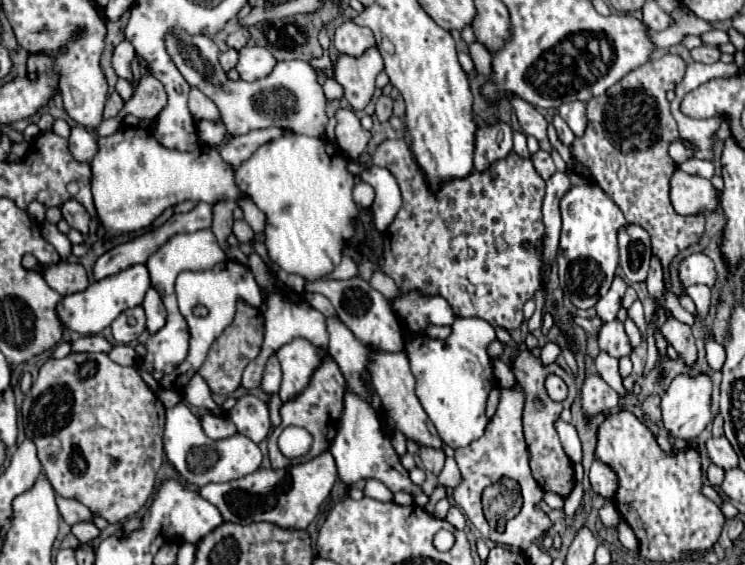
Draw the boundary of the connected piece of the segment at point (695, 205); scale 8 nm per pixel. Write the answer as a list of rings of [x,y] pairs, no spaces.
[[[677,169],[671,177],[671,205],[679,215],[709,215],[721,205],[721,191],[709,179],[687,175]]]

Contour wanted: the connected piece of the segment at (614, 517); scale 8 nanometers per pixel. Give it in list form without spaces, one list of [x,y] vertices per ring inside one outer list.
[[[607,503],[603,509],[599,509],[599,517],[601,517],[601,521],[603,521],[605,527],[613,527],[613,529],[617,529],[617,525],[621,523],[619,511],[615,509],[613,503]]]

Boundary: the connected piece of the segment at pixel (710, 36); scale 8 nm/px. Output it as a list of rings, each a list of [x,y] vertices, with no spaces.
[[[714,29],[700,36],[704,44],[718,46],[728,43],[729,37],[725,31]]]

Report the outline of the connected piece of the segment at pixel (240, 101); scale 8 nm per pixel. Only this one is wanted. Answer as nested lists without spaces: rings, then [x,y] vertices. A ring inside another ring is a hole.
[[[171,29],[165,37],[165,49],[173,59],[179,73],[191,87],[201,89],[221,111],[221,119],[227,127],[229,135],[245,135],[253,129],[265,127],[283,127],[291,129],[299,135],[323,137],[325,133],[325,95],[319,83],[317,73],[307,61],[279,61],[271,75],[257,79],[253,83],[245,81],[229,81],[227,73],[219,65],[219,49],[217,45],[205,35],[191,35],[183,33],[183,29]],[[295,75],[295,81],[289,77]]]

